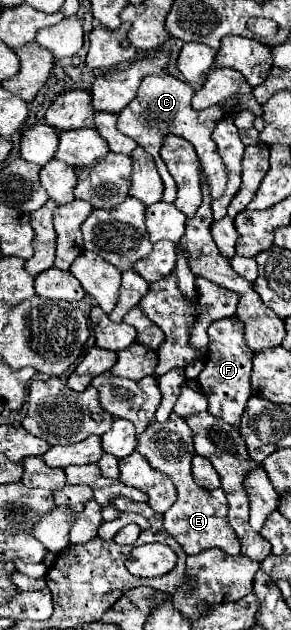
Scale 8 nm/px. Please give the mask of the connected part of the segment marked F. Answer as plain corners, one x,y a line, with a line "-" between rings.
236,315
228,319
220,319
208,327
210,335
210,359
206,367
202,369
198,383
202,385
202,393
208,399
208,411
224,419
226,423
238,427
240,425
240,415
246,407
246,401
252,395
250,387
250,373
252,373
252,349
244,341
244,323
236,319

